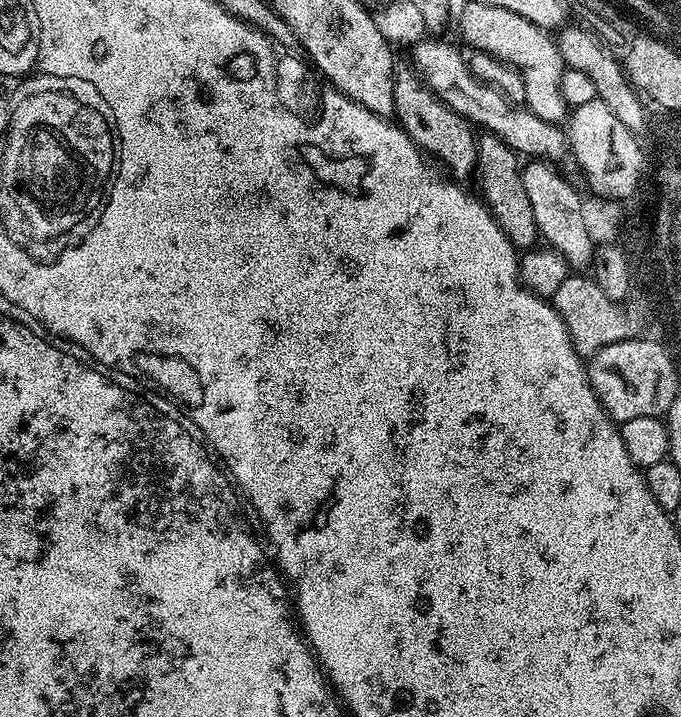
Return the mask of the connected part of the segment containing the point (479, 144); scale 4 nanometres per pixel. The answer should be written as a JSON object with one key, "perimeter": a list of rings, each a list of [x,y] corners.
{"perimeter":[[[484,132],[476,141],[476,170],[474,180],[480,183],[479,195],[482,197],[492,216],[498,222],[506,238],[517,250],[531,250],[537,247],[540,231],[534,222],[534,206],[530,206],[530,197],[526,195],[526,186],[522,186],[522,164],[517,153],[502,142],[492,132]]]}

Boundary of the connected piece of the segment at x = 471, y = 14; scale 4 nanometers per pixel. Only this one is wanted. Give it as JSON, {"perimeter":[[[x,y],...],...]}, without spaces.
{"perimeter":[[[480,2],[468,4],[461,10],[460,36],[469,44],[469,49],[488,52],[517,68],[526,86],[523,103],[535,116],[559,125],[569,115],[570,105],[564,101],[560,89],[566,65],[551,31],[539,28],[534,22],[522,18],[522,14],[514,14],[514,10]]]}

